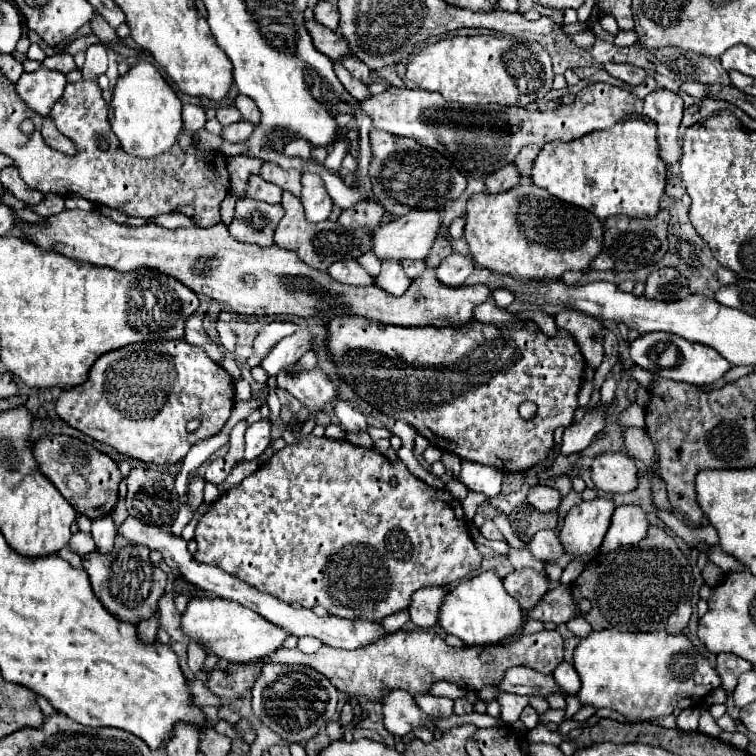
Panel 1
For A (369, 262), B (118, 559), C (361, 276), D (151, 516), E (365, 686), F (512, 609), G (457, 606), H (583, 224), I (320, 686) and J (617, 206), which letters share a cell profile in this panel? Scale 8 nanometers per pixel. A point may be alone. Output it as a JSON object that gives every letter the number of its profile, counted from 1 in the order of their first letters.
{"A":1,"B":2,"C":3,"D":4,"E":5,"F":6,"G":6,"H":7,"I":8,"J":9}

